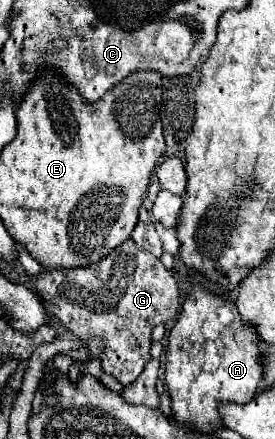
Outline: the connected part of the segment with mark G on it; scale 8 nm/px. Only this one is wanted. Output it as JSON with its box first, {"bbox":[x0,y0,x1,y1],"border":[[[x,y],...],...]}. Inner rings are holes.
{"bbox":[29,238,179,386],"border":[[[129,238],[125,244],[117,246],[103,260],[69,270],[43,270],[37,276],[29,276],[33,286],[37,288],[45,308],[81,342],[103,342],[101,364],[103,370],[115,376],[123,386],[129,386],[143,372],[145,364],[151,360],[151,330],[167,320],[173,320],[179,310],[179,288],[171,270],[167,270],[159,258],[153,258],[147,250],[139,250],[137,244]]]}

